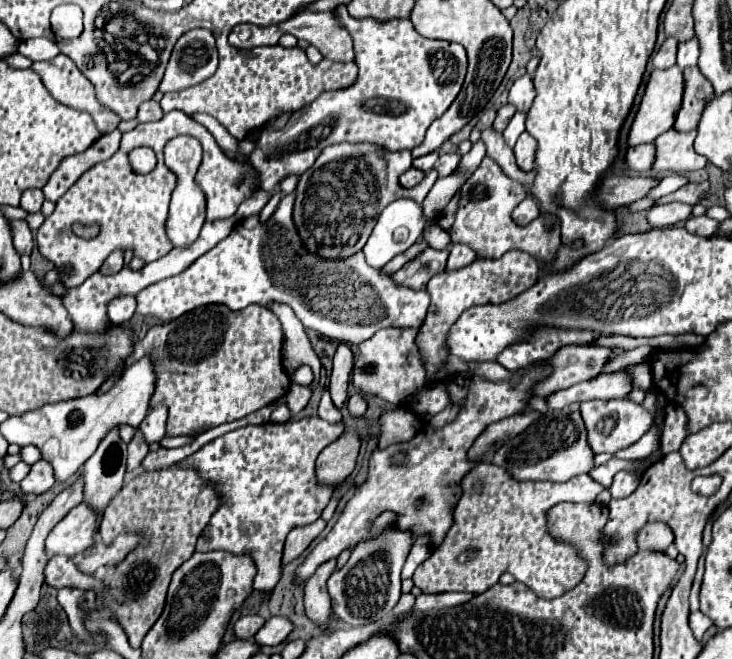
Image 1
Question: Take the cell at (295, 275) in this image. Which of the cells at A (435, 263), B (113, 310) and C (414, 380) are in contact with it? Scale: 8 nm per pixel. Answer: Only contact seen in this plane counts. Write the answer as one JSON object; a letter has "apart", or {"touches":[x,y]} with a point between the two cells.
{"A":{"touches":[406,285]},"B":{"touches":[136,303]},"C":{"touches":[388,327]}}

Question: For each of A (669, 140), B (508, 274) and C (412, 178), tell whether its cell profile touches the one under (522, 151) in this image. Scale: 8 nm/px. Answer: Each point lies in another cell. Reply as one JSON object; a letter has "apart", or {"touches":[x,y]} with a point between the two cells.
{"A":"apart","B":"apart","C":"apart"}

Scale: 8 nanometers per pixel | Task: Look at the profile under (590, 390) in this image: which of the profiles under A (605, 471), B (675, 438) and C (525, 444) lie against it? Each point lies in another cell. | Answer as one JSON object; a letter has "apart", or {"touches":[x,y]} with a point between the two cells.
{"A":"apart","B":"apart","C":{"touches":[561,409]}}

